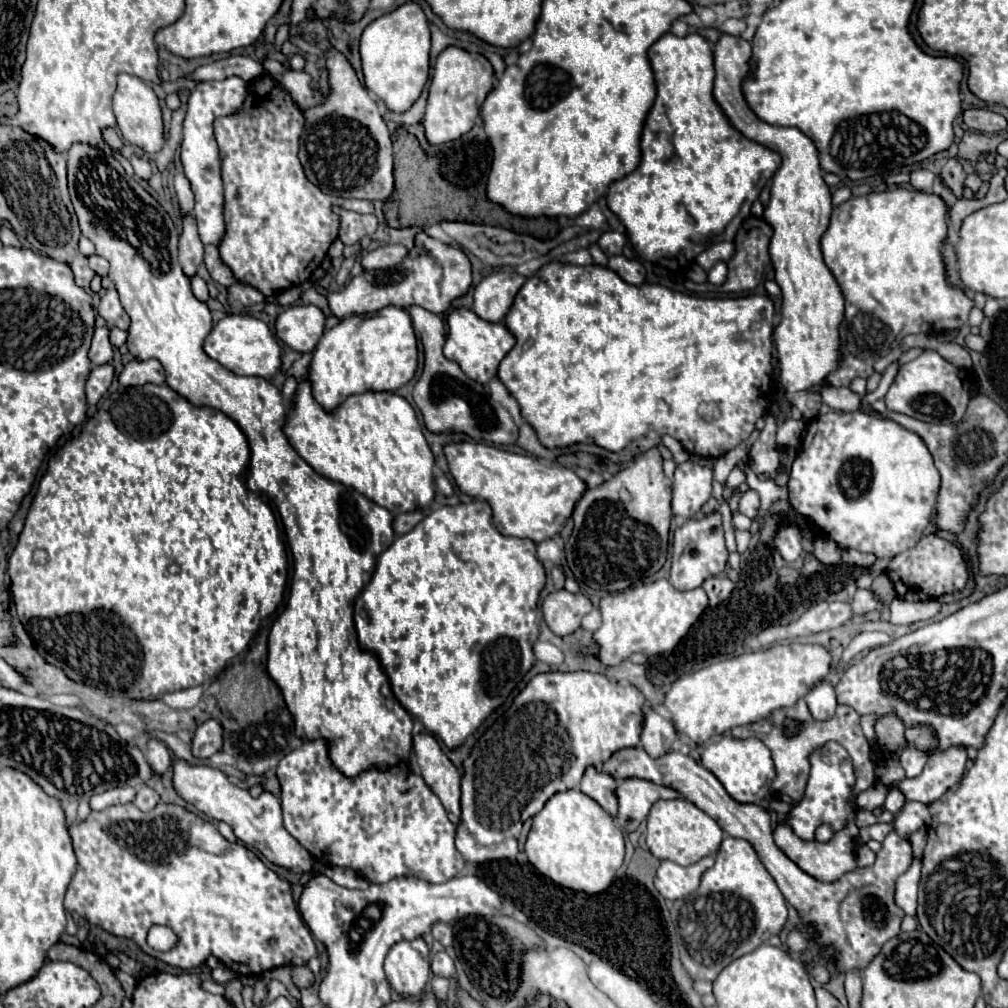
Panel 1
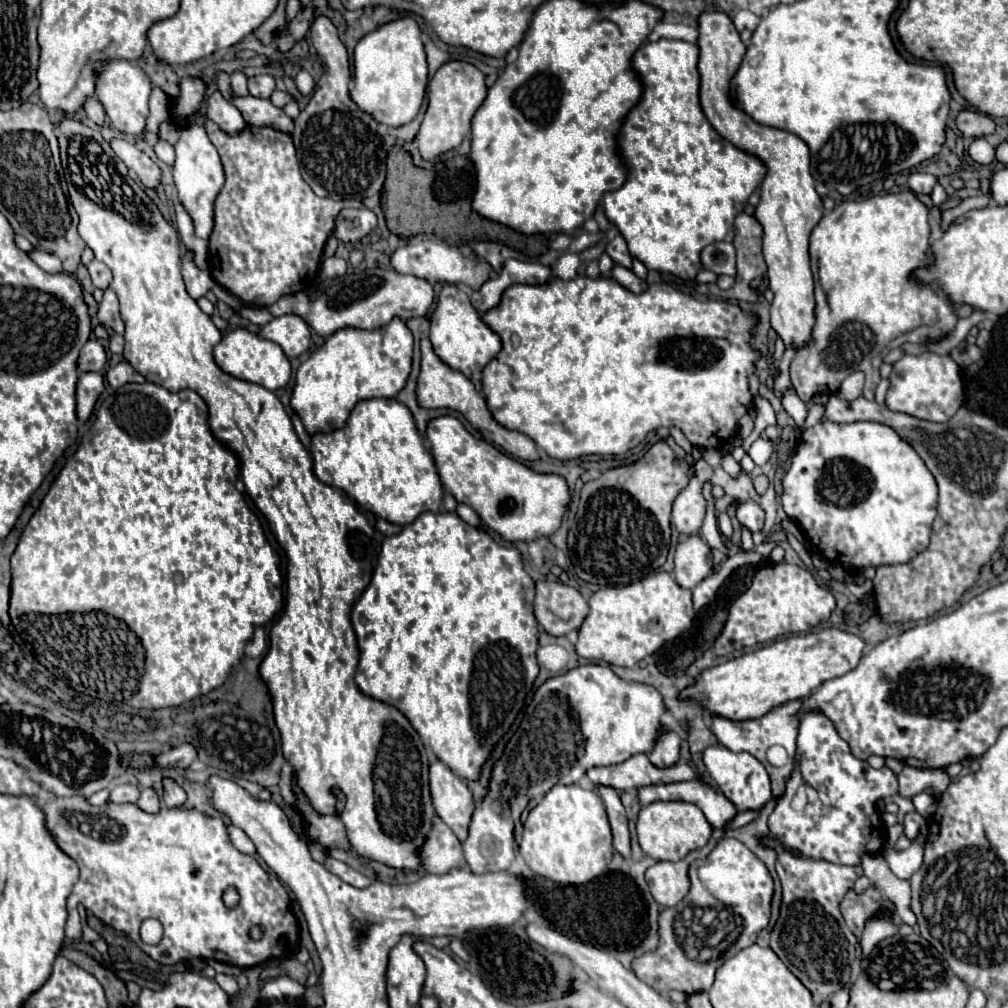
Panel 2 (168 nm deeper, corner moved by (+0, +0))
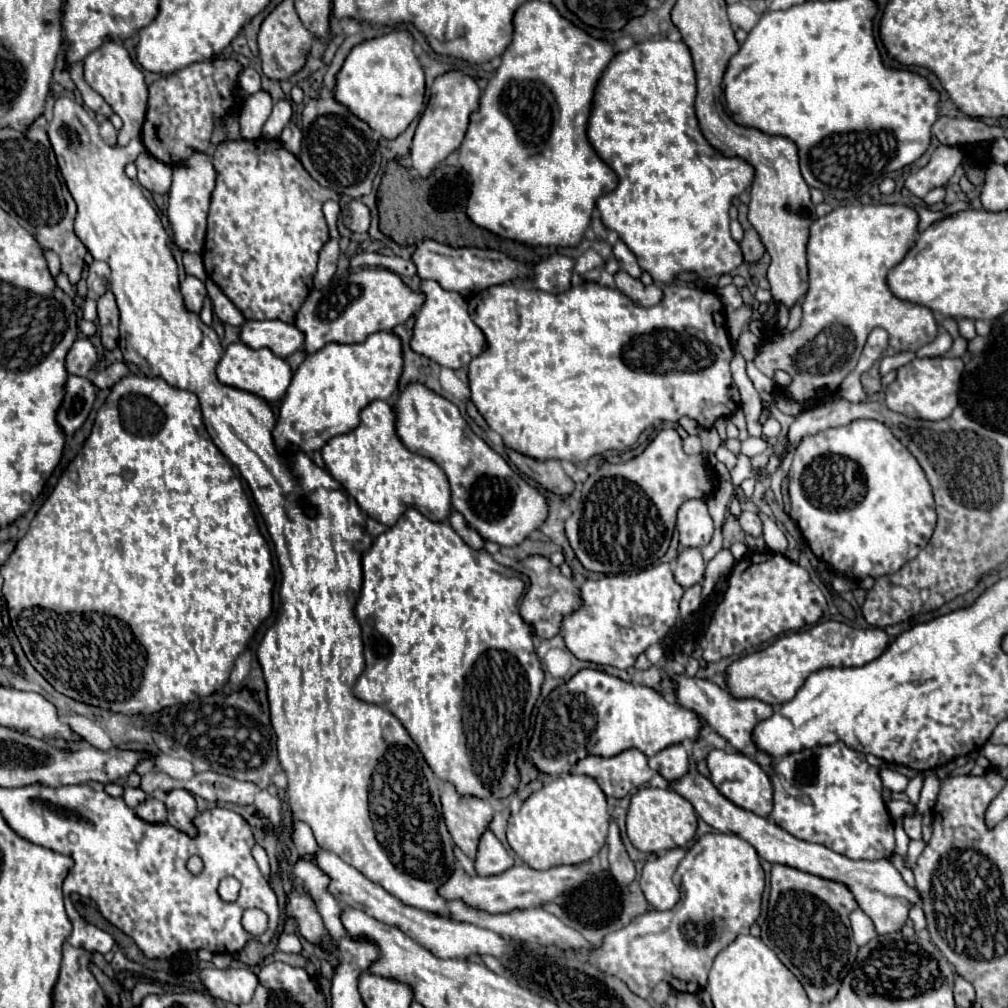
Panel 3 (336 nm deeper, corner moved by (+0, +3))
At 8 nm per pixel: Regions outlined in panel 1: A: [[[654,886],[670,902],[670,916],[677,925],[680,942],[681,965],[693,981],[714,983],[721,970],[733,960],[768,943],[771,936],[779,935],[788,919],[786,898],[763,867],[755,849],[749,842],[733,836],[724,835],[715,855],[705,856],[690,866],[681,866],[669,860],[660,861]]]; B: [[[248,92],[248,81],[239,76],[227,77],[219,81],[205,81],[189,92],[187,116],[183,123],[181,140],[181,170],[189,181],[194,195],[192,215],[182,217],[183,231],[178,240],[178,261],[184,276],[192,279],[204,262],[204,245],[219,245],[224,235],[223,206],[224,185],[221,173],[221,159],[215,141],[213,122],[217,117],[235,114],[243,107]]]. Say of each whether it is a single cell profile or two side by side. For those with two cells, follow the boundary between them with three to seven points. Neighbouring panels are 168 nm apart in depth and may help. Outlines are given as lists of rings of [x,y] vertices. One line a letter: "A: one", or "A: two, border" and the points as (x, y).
A: two, border (714, 855), (714, 861), (700, 876), (694, 891), (670, 903)
B: two, border (193, 215), (197, 232), (203, 245)

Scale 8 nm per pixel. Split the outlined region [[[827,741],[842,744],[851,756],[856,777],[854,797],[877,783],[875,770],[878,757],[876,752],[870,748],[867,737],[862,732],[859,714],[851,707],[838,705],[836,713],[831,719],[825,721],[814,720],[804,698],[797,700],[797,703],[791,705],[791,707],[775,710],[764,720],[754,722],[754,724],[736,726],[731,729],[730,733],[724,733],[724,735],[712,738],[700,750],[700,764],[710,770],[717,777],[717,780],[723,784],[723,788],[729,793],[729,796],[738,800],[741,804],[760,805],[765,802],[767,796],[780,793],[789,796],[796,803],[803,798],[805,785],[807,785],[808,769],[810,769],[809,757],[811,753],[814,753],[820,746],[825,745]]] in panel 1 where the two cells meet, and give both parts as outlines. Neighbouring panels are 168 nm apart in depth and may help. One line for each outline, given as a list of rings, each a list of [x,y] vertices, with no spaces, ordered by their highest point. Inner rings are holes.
[[[800,698],[795,705],[775,710],[764,720],[732,728],[730,735],[733,735],[735,739],[756,737],[767,746],[768,751],[771,752],[772,763],[776,771],[775,779],[770,786],[770,793],[783,793],[792,798],[794,803],[803,798],[808,780],[808,769],[810,769],[809,757],[811,753],[825,745],[827,741],[842,744],[851,756],[856,777],[854,797],[877,783],[875,770],[878,757],[876,752],[870,748],[867,737],[862,732],[859,714],[853,708],[845,705],[838,705],[836,713],[831,719],[820,721],[813,719],[805,699]]]
[[[730,733],[712,738],[700,750],[700,764],[710,770],[717,780],[723,784],[731,798],[741,804],[763,804],[767,796],[771,796],[770,786],[775,779],[776,771],[772,763],[771,752],[756,737],[735,739]]]

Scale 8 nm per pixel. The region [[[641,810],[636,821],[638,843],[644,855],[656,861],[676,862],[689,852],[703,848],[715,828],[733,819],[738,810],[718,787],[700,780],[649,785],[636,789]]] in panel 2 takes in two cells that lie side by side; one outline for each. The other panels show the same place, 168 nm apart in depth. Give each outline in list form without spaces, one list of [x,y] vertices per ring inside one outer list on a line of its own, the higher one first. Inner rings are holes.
[[[700,780],[643,786],[636,789],[636,798],[641,807],[658,801],[682,801],[695,804],[705,814],[713,829],[727,824],[738,812],[718,787],[713,784],[703,784]]]
[[[658,801],[642,806],[636,825],[638,843],[644,855],[668,862],[683,860],[689,852],[703,848],[714,830],[698,806],[682,801]]]

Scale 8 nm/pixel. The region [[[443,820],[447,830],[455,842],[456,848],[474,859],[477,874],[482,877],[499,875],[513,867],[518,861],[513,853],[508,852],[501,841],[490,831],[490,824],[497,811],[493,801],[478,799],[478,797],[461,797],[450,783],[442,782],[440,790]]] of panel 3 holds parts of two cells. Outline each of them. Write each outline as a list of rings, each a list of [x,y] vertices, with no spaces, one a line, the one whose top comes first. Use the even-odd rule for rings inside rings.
[[[442,782],[440,790],[443,820],[456,848],[475,859],[481,836],[490,830],[497,811],[493,801],[478,797],[461,797],[450,783]]]
[[[492,831],[481,836],[477,857],[474,859],[477,874],[482,877],[499,875],[513,867],[518,861],[508,852]]]

